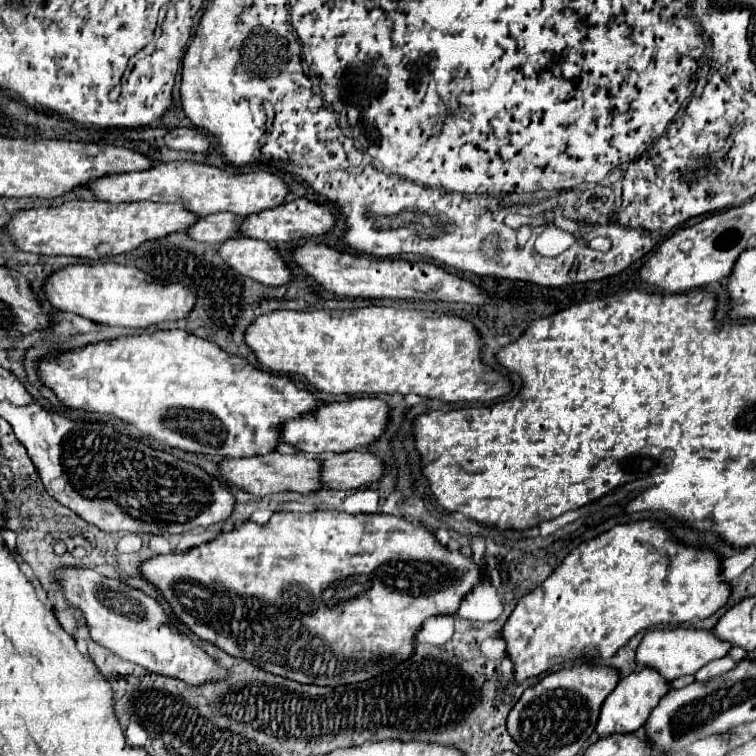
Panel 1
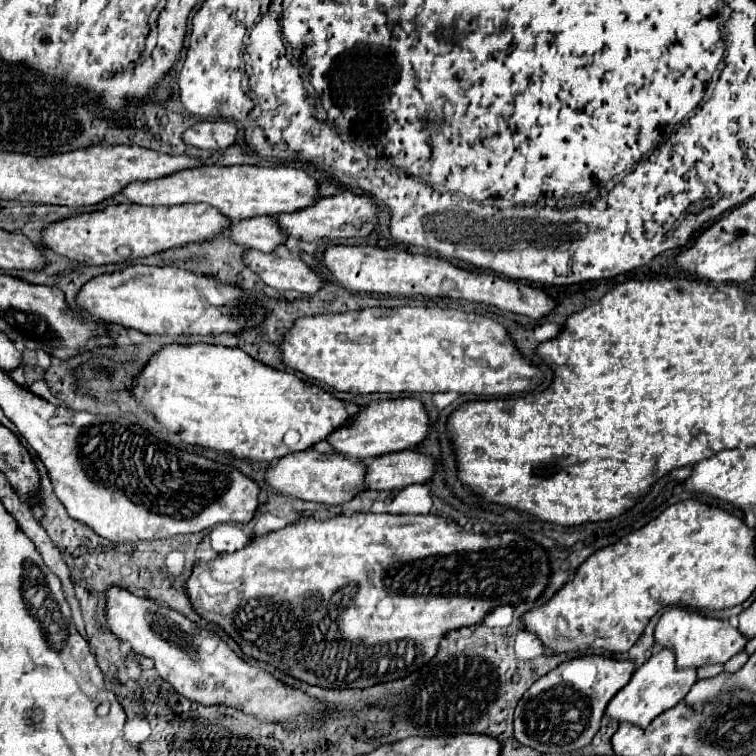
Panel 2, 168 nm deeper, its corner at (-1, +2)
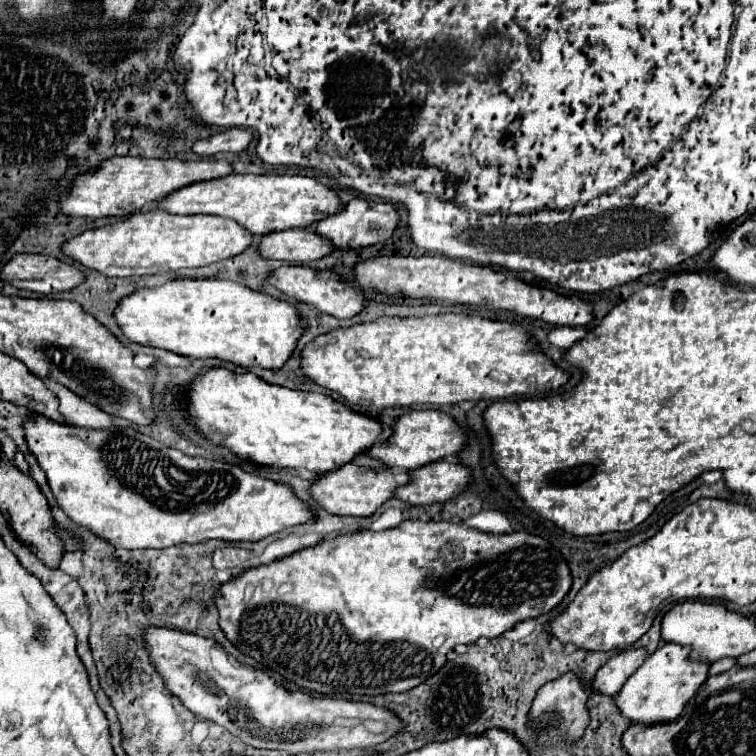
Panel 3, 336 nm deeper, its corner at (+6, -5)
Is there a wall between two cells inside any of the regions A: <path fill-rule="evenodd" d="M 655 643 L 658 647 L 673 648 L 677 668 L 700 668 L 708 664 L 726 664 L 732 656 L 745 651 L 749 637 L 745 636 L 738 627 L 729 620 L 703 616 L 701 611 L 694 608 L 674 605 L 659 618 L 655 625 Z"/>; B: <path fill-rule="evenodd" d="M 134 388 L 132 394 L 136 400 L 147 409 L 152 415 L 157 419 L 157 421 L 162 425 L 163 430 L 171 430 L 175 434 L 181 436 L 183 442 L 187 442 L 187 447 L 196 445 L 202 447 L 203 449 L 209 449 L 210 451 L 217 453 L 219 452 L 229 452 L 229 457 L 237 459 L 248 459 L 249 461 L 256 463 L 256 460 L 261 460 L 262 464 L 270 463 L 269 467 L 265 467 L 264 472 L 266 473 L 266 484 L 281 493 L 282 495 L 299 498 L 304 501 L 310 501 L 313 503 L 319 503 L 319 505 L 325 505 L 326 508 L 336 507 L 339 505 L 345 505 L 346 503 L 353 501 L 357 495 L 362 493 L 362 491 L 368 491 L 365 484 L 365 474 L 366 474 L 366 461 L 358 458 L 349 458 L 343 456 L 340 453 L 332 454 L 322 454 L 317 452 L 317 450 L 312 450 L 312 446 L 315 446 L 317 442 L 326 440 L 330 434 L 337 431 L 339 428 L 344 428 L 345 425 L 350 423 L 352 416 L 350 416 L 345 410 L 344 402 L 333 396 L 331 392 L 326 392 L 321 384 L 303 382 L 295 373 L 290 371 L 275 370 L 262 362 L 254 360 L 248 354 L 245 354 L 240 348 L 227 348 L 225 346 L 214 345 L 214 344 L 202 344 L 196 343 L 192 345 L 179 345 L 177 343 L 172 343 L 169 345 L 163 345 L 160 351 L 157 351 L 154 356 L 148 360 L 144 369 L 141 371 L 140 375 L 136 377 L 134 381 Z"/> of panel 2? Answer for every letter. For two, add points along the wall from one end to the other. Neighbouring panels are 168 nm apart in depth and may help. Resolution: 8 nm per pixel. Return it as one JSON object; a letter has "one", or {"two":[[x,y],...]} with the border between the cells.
{"A":"one","B":{"two":[[310,449],[289,452],[271,464]]}}

